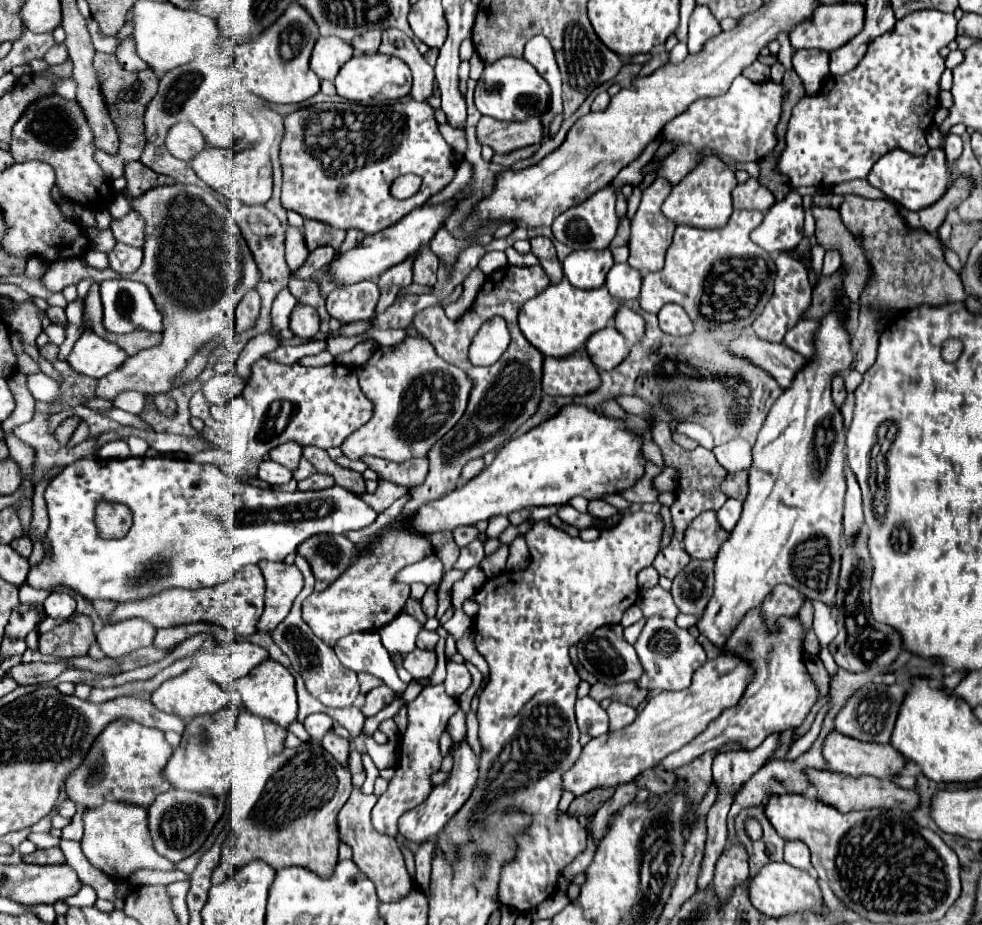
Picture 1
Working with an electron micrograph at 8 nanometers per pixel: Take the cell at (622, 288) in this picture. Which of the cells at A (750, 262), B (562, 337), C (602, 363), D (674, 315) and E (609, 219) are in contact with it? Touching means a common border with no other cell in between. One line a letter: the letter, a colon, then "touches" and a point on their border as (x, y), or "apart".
A: touches (640, 288)
B: touches (611, 294)
C: apart
D: apart
E: apart

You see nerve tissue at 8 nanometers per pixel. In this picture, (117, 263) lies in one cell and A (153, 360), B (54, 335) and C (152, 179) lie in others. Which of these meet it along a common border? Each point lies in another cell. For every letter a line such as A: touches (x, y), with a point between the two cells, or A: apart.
A: touches (141, 262)
B: apart
C: apart

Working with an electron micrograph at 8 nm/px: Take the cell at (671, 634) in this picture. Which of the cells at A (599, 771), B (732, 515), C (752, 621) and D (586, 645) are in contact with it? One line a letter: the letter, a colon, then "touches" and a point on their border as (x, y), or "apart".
A: touches (691, 682)
B: apart
C: apart
D: touches (639, 661)

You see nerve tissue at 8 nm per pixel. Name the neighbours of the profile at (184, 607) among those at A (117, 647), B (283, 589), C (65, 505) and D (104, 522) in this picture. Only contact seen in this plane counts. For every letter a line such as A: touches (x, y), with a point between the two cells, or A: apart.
A: touches (135, 617)
B: touches (264, 596)
C: touches (187, 588)
D: apart

